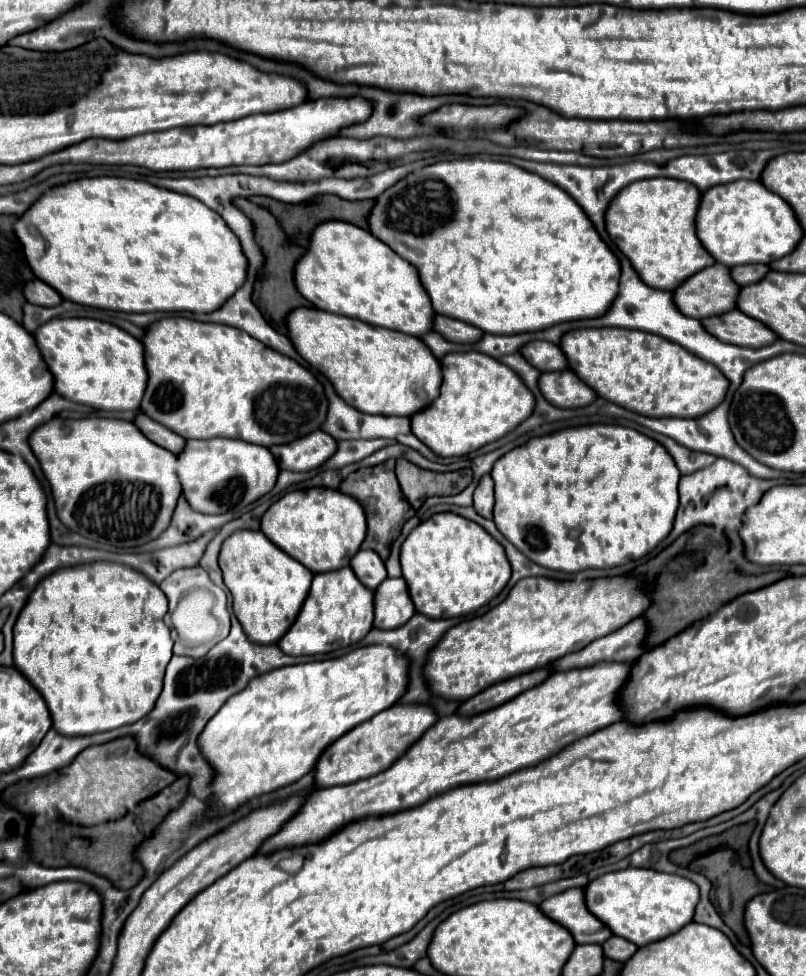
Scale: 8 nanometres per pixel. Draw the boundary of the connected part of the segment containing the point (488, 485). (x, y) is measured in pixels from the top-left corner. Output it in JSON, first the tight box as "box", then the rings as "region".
{"box":[473,475,495,519],"region":[[[483,475],[477,489],[475,489],[475,497],[473,497],[473,507],[475,511],[485,517],[485,519],[491,519],[493,517],[493,503],[495,503],[495,497],[493,497],[493,479],[491,475]]]}

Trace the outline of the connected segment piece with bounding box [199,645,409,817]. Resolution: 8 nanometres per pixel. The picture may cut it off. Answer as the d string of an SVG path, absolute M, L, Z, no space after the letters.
M365 645L337 659L287 665L255 677L241 693L229 697L229 701L207 723L199 737L203 755L217 771L213 781L213 789L217 791L213 797L217 809L211 809L207 815L217 817L229 813L255 795L271 793L297 781L315 767L321 753L333 741L337 741L359 723L371 719L379 711L395 705L405 695L407 683L409 657L401 657L401 653L397 653L397 649L389 649L389 645Z

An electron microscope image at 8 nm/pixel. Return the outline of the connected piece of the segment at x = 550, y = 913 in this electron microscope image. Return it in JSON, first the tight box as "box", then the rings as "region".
{"box":[539,889,613,945],"region":[[[567,889],[563,893],[557,893],[549,899],[545,899],[539,905],[541,913],[547,915],[551,921],[565,927],[577,945],[583,943],[603,943],[613,933],[593,917],[585,903],[583,903],[583,891],[581,889]]]}

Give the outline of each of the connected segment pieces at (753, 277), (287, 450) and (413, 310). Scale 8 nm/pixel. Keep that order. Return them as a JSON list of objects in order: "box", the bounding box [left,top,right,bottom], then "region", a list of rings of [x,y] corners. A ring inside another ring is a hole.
[{"box":[731,265,769,285],"region":[[[737,265],[737,267],[731,267],[731,275],[733,275],[733,281],[737,281],[737,285],[751,285],[751,283],[757,283],[761,277],[765,277],[769,271],[767,265]]]},{"box":[269,429,337,471],"region":[[[319,429],[309,437],[301,437],[301,441],[293,441],[293,445],[273,445],[269,451],[275,455],[279,469],[309,471],[325,463],[337,451],[337,443]]]},{"box":[293,221,435,337],"region":[[[345,221],[319,223],[309,237],[305,257],[297,261],[293,281],[297,291],[317,309],[417,337],[431,331],[435,311],[429,295],[421,289],[417,269],[357,225]]]}]

